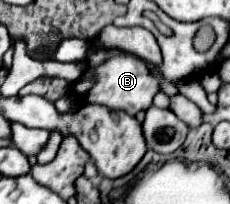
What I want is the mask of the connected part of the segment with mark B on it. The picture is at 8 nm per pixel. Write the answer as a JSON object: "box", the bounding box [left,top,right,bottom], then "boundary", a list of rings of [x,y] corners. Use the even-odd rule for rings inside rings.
{"box":[85,54,159,114],"boundary":[[[131,54],[119,56],[115,60],[107,60],[105,64],[101,64],[95,70],[87,70],[85,76],[97,76],[97,84],[87,92],[85,100],[93,102],[93,104],[103,104],[109,106],[113,110],[125,110],[129,114],[137,114],[139,110],[147,110],[153,104],[153,96],[159,92],[159,80],[155,76],[149,74],[147,66],[143,64],[143,60],[133,58]]]}

